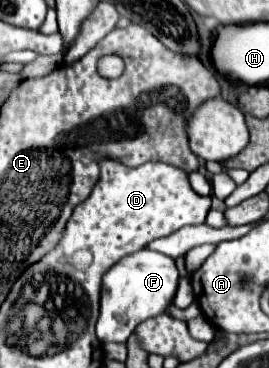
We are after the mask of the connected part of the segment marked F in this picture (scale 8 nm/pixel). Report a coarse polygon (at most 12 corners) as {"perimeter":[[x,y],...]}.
{"perimeter":[[163,253],[125,255],[101,281],[97,337],[125,343],[167,311],[179,273]]}

